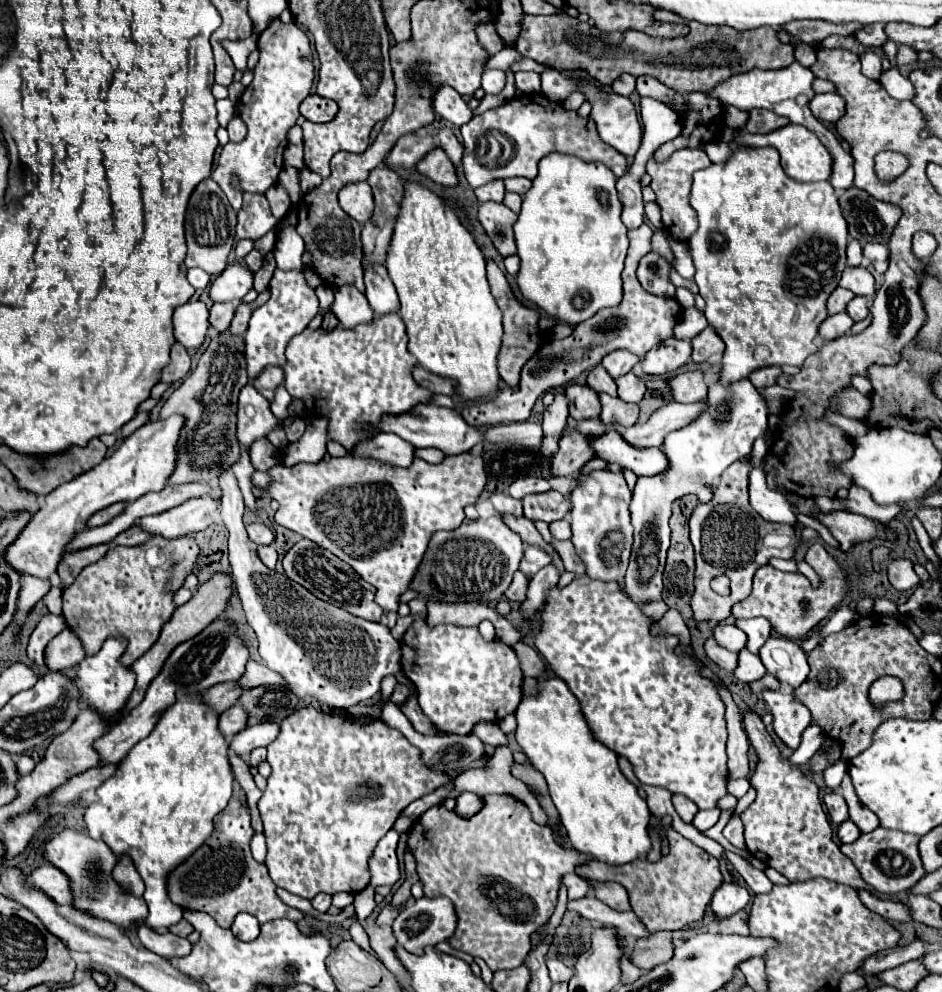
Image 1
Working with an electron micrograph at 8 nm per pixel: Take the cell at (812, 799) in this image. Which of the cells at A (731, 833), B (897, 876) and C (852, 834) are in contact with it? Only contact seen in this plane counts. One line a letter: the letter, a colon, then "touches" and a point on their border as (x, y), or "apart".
A: touches (743, 830)
B: touches (852, 863)
C: touches (835, 837)

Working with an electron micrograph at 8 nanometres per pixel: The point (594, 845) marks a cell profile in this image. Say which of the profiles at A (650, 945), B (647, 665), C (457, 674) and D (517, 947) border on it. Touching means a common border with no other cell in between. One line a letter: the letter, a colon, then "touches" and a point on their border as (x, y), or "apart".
A: apart
B: touches (586, 718)
C: touches (518, 704)
D: touches (583, 853)

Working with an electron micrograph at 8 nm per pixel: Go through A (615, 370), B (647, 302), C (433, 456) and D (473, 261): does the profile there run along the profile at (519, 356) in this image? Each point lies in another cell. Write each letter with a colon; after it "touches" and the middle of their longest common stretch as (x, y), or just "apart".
A: apart
B: touches (523, 365)
C: apart
D: touches (501, 318)

